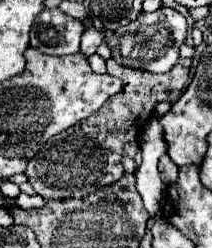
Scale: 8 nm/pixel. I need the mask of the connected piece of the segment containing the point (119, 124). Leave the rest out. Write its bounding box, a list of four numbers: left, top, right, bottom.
[26,44,194,198]

